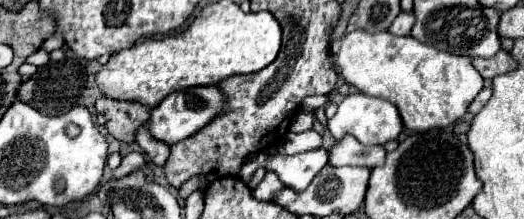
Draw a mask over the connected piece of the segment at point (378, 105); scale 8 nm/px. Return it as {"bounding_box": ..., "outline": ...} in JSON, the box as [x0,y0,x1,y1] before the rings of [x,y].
{"bounding_box":[327,92,403,144],"outline":[[[355,92],[355,94],[345,96],[339,102],[335,116],[327,120],[327,128],[335,140],[341,140],[343,136],[351,134],[361,144],[385,144],[389,140],[397,140],[397,136],[403,130],[403,124],[401,124],[399,110],[391,102],[387,102],[383,98],[373,98],[373,96]]]}

